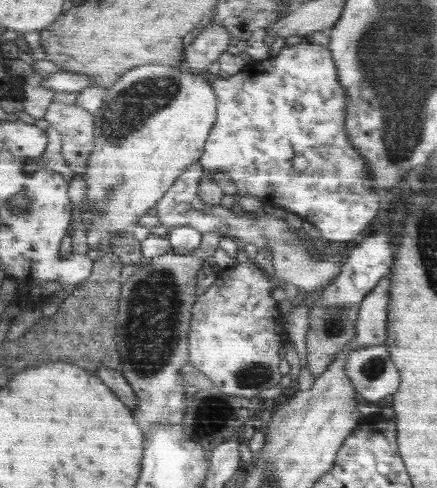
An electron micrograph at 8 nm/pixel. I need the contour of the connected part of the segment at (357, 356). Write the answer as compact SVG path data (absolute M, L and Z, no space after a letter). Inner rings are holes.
M385 345L352 350L346 368L356 392L372 404L388 400L402 384L402 374Z

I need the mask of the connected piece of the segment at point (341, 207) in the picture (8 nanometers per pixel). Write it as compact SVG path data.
M307 41L295 45L286 46L279 51L274 58L269 57L261 61L246 63L244 70L240 74L230 77L219 77L213 84L218 93L219 119L208 140L207 150L202 157L201 164L206 170L206 175L211 176L214 172L226 171L232 174L236 184L239 186L239 197L252 195L265 205L282 208L288 212L300 215L302 220L312 223L324 239L334 242L348 242L356 238L376 216L378 212L378 199L380 194L372 188L372 176L368 174L368 166L364 166L364 158L360 156L358 150L354 150L352 142L348 140L347 129L344 123L347 122L347 93L339 82L339 70L336 68L334 57L326 46L309 43Z

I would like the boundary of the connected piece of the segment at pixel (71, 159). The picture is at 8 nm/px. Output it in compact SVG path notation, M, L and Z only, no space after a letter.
M53 100L45 120L63 137L62 155L78 176L88 172L92 152L96 148L96 115L78 106Z

